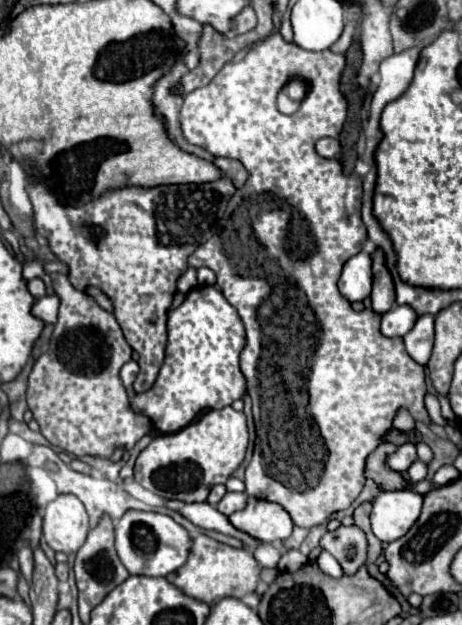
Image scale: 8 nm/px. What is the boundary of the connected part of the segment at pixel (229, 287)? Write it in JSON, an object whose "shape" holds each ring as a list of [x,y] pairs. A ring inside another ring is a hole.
{"shape":[[[275,31],[275,33],[267,35],[265,39],[261,39],[259,43],[255,43],[253,47],[249,47],[239,61],[227,63],[205,87],[199,87],[193,93],[189,93],[185,97],[185,103],[183,103],[181,115],[179,115],[183,137],[191,145],[199,145],[201,149],[211,153],[213,157],[237,159],[243,163],[243,167],[249,173],[245,185],[241,189],[237,189],[235,195],[227,203],[227,209],[221,217],[221,231],[217,231],[207,243],[197,247],[187,263],[189,263],[189,267],[209,267],[217,275],[215,285],[221,289],[223,297],[237,309],[237,313],[243,321],[243,327],[245,327],[247,343],[241,351],[241,371],[247,379],[247,393],[253,401],[253,419],[255,419],[255,429],[257,429],[257,447],[255,447],[251,463],[247,465],[247,471],[245,471],[247,493],[257,495],[261,499],[281,503],[281,507],[285,507],[285,511],[289,511],[293,523],[297,527],[305,527],[305,529],[327,523],[333,513],[347,509],[357,499],[357,495],[361,493],[361,489],[365,485],[367,457],[383,443],[383,437],[393,429],[393,419],[401,409],[409,411],[415,421],[431,425],[429,413],[425,409],[425,369],[407,355],[403,339],[385,339],[381,335],[379,317],[371,309],[355,313],[351,309],[351,303],[337,289],[337,279],[341,275],[343,263],[347,259],[351,259],[353,255],[357,255],[361,251],[363,241],[367,239],[367,231],[361,221],[361,177],[343,175],[337,159],[321,159],[315,153],[315,141],[321,137],[337,137],[343,129],[345,119],[347,119],[347,101],[339,89],[339,79],[341,79],[343,67],[345,67],[345,55],[333,53],[331,49],[329,51],[305,51],[305,49],[297,47],[295,43],[287,43],[283,39],[283,35],[279,31]],[[295,77],[307,81],[309,91],[307,91],[305,99],[301,101],[301,107],[297,113],[283,115],[277,109],[277,95],[283,89],[283,85]]]}

